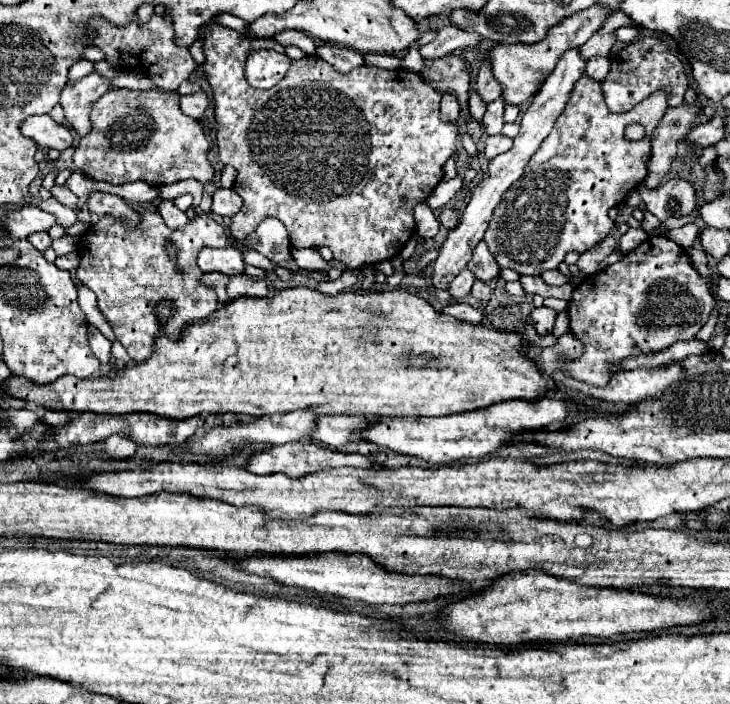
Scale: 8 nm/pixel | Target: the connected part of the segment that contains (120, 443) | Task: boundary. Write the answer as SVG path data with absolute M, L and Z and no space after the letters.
M112 435L104 441L104 451L110 459L130 459L136 453L136 443L122 435Z

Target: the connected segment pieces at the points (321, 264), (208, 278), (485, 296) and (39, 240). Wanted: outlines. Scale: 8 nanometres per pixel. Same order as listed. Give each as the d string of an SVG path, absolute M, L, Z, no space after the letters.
M292 249L292 257L298 263L298 267L306 269L306 271L320 271L320 269L330 267L330 263L326 263L318 255L316 249Z
M204 273L202 279L200 279L200 283L214 289L218 303L226 303L226 301L228 301L228 297L226 297L226 295L228 295L228 293L226 293L226 283L228 283L228 279L226 279L224 275L220 275L220 273Z
M474 281L474 285L472 285L472 297L476 299L476 301L488 301L490 299L490 287L486 285L486 283L482 283L482 281Z
M44 231L44 233L32 233L30 237L28 237L28 241L40 251L40 253L44 253L50 245L52 245L52 239L50 239L50 235Z

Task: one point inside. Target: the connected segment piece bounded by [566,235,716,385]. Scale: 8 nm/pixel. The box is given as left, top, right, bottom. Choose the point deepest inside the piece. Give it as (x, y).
(654, 297)

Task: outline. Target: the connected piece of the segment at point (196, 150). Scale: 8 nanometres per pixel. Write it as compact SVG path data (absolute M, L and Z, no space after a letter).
M110 89L108 93L104 93L104 97L100 97L94 107L92 107L92 113L90 113L90 119L92 119L92 133L88 133L86 137L80 139L76 151L74 151L74 165L78 171L82 171L86 177L94 179L94 181L106 181L106 183L112 183L112 185L124 185L124 183L134 183L134 181L146 181L148 185L152 187L162 187L162 185L170 185L170 183L176 183L176 181L184 181L184 179L196 179L200 183L210 183L212 177L214 177L214 169L208 161L208 141L206 141L206 135L204 135L204 129L202 129L202 123L192 119L192 117L186 117L182 111L180 111L180 105L178 105L178 99L180 95L176 91L160 91L160 89L150 89L150 91L130 91L130 89Z

